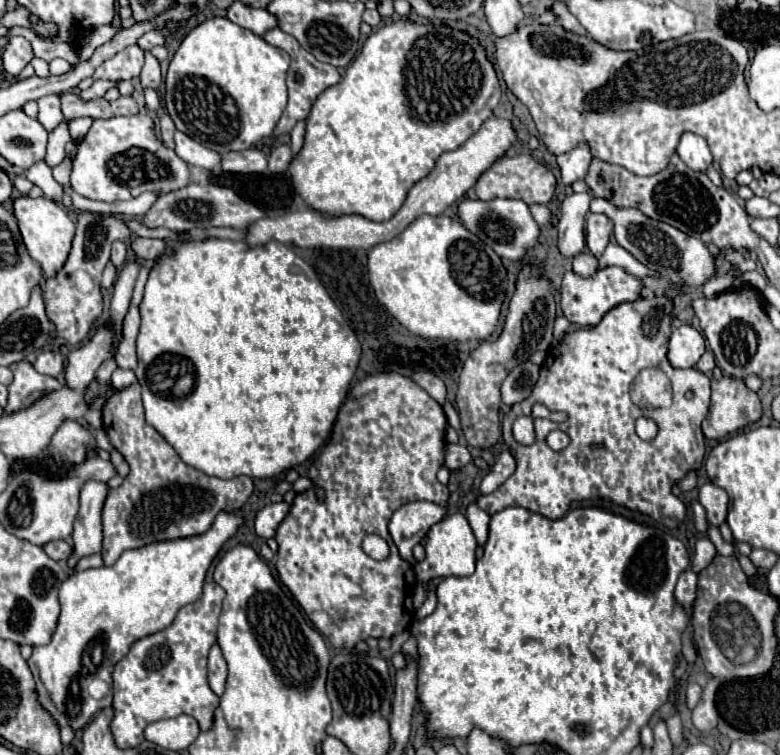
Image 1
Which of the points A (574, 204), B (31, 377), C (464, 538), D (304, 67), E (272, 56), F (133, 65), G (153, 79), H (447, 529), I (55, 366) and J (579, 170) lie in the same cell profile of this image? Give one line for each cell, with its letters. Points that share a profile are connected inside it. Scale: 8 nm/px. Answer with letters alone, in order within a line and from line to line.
A
B
C H
D
E
F
G
I
J

